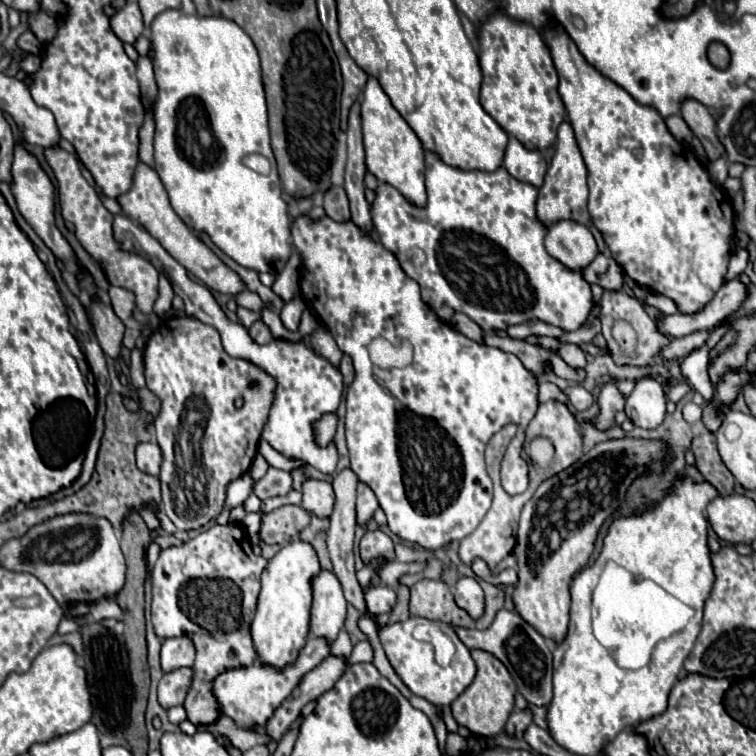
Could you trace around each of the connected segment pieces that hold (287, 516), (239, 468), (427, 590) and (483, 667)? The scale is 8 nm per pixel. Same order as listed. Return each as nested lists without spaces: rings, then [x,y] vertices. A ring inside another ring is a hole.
[[[282,505],[262,517],[260,527],[260,539],[268,545],[282,545],[284,541],[290,541],[296,537],[310,521],[310,515],[296,505]],[[286,531],[286,539],[284,539]]]
[[[184,315],[170,317],[160,327],[150,335],[144,349],[144,377],[148,389],[162,401],[162,409],[154,419],[156,441],[162,449],[162,511],[178,531],[192,531],[208,525],[224,511],[228,485],[250,469],[274,403],[276,379],[246,359],[230,357],[222,347],[220,333],[212,325]],[[250,381],[256,383],[254,389],[248,387]],[[236,397],[244,399],[242,407],[234,405]]]
[[[422,579],[410,589],[410,615],[446,621],[452,627],[464,629],[476,625],[470,615],[456,605],[448,585],[434,579]]]
[[[474,649],[472,659],[476,661],[478,673],[476,673],[472,685],[452,703],[452,715],[454,715],[456,723],[466,727],[470,733],[474,733],[478,737],[496,737],[504,729],[504,723],[508,721],[510,713],[516,707],[514,705],[516,685],[512,683],[512,677],[508,675],[506,667],[494,655]]]

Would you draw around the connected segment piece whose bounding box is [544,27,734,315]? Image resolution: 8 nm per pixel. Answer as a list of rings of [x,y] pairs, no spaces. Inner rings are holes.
[[[558,27],[558,29],[544,29],[544,35],[546,35],[546,43],[548,43],[548,49],[552,51],[552,59],[556,63],[556,71],[558,71],[558,77],[560,77],[560,95],[562,95],[562,101],[566,105],[566,113],[568,113],[568,119],[570,119],[570,125],[576,133],[576,141],[578,141],[578,147],[582,151],[582,157],[584,157],[584,163],[588,167],[588,189],[590,189],[590,197],[588,197],[588,211],[590,211],[590,217],[592,217],[592,223],[596,225],[596,229],[602,233],[612,257],[616,259],[616,263],[624,269],[624,273],[638,285],[650,289],[650,291],[656,291],[660,295],[666,295],[670,297],[674,303],[676,303],[676,309],[678,313],[684,313],[684,315],[694,315],[698,311],[702,311],[706,307],[706,303],[710,303],[716,295],[716,291],[722,287],[724,283],[724,277],[726,277],[726,271],[728,271],[728,261],[730,261],[730,253],[732,253],[732,245],[734,245],[734,209],[732,209],[732,203],[728,201],[726,193],[710,179],[708,171],[704,169],[704,165],[694,157],[694,153],[690,151],[690,147],[686,143],[680,143],[672,137],[672,133],[668,131],[662,115],[652,109],[652,107],[644,107],[640,103],[636,103],[620,85],[616,85],[614,81],[606,79],[604,75],[600,75],[594,67],[590,67],[584,57],[580,55],[580,51],[576,49],[576,45],[572,43],[572,39]],[[634,147],[642,147],[644,149],[644,155],[642,155],[642,161],[636,161],[634,155],[632,155],[632,149]]]

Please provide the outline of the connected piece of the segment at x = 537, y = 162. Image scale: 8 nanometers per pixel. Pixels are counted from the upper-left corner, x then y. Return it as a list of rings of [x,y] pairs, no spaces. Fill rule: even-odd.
[[[510,137],[504,157],[504,169],[514,179],[540,187],[540,183],[544,183],[548,163],[540,151],[530,151],[516,137]]]

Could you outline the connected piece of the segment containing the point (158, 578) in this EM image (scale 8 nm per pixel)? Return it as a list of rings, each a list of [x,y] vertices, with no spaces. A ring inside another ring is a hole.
[[[236,523],[212,525],[188,543],[164,549],[154,565],[152,625],[156,635],[186,633],[196,645],[194,681],[184,701],[188,721],[194,725],[214,723],[220,717],[218,703],[210,693],[212,679],[228,667],[252,665],[256,661],[250,625],[264,567],[266,559],[252,553],[246,531]],[[238,585],[244,585],[244,591]]]

